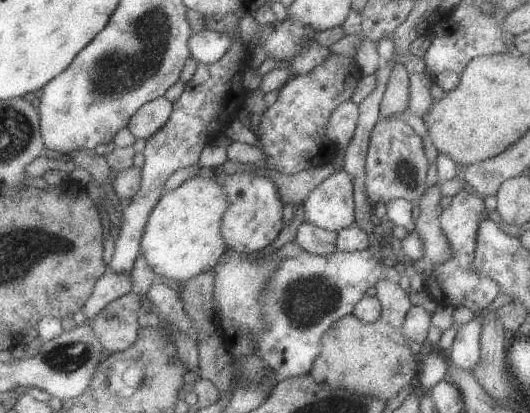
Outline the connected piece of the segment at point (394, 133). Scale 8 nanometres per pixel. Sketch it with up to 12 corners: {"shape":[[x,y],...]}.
{"shape":[[394,118],[372,127],[363,187],[372,204],[425,192],[422,138]]}

